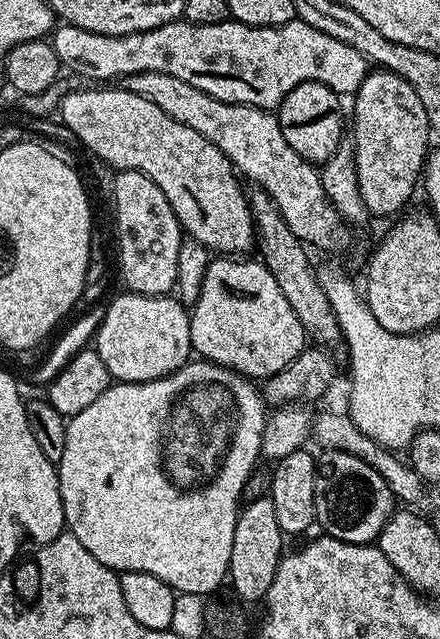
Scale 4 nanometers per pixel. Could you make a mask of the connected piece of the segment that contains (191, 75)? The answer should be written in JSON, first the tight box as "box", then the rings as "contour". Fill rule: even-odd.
{"box":[52,18,368,110],"contour":[[[179,18],[152,30],[123,36],[96,34],[92,30],[62,22],[52,33],[52,43],[63,69],[67,73],[70,71],[84,76],[88,82],[118,82],[123,76],[141,72],[172,74],[172,78],[180,78],[188,82],[188,86],[196,86],[196,90],[204,90],[204,94],[217,100],[267,110],[277,109],[282,99],[296,90],[300,82],[320,82],[333,92],[353,94],[364,82],[368,71],[368,61],[362,57],[360,50],[352,50],[352,46],[340,42],[340,38],[332,38],[324,34],[324,30],[316,30],[316,26],[308,26],[297,18],[275,28],[248,26],[233,18],[216,22],[216,26],[200,26]]]}

